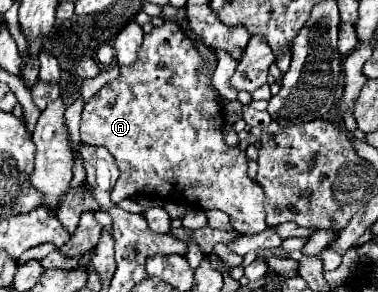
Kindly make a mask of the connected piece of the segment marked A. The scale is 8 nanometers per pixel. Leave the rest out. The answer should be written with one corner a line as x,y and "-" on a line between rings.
166,22
144,34
138,60
132,66
120,66
120,76
104,84
84,106
80,120
82,142
106,146
114,156
120,178
112,190
118,204
134,194
154,198
184,198
210,210
222,210
232,218
232,226
240,234
258,234
266,230
264,190
248,176
248,158
240,148
228,148
222,138
222,110
214,98
212,80
206,76
204,62
194,44
182,36
178,24

